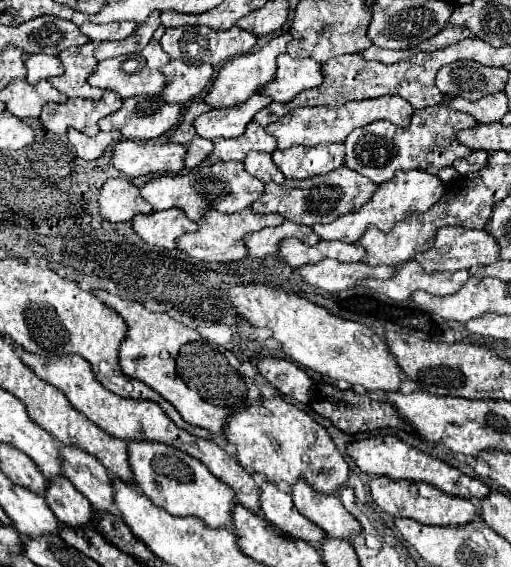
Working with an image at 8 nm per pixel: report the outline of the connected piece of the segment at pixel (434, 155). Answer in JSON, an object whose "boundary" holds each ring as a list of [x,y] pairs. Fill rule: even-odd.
{"boundary":[[[444,97],[438,105],[418,109],[412,117],[410,127],[396,127],[388,121],[374,121],[366,127],[354,129],[344,145],[346,145],[346,167],[372,179],[374,183],[384,183],[394,177],[396,171],[420,169],[436,175],[440,169],[450,167],[456,159],[464,159],[472,153],[466,145],[456,139],[456,133],[462,129],[472,129],[476,119],[468,113],[448,109],[450,97]]]}

